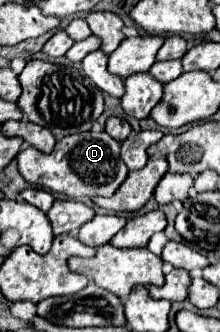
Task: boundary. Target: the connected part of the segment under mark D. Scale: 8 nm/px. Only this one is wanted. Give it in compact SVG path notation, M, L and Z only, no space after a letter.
M105 131L67 135L55 143L51 153L41 153L35 147L27 147L17 155L17 161L19 173L25 181L69 197L111 197L129 173L119 155L119 141L109 137Z

